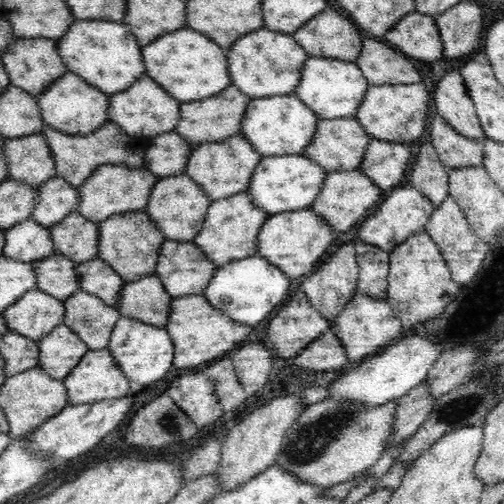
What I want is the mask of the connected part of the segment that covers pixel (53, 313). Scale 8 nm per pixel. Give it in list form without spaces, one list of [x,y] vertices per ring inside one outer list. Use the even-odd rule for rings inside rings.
[[[36,288],[26,291],[1,315],[11,332],[38,341],[54,327],[64,325],[65,306],[62,300]]]

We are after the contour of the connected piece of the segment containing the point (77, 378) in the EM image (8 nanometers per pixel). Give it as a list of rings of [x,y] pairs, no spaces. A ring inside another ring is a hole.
[[[107,348],[100,350],[88,349],[77,366],[72,368],[69,375],[66,375],[62,381],[66,387],[67,404],[72,406],[126,397],[137,388],[126,378],[121,368],[118,368],[116,359]]]

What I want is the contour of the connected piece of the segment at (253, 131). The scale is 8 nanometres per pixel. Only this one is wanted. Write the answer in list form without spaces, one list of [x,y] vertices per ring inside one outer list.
[[[291,94],[255,98],[249,103],[246,114],[242,118],[241,134],[246,137],[246,140],[249,140],[256,152],[263,156],[302,154],[304,147],[313,139],[316,128],[318,128],[318,122],[320,122],[314,112],[310,111],[298,97]]]

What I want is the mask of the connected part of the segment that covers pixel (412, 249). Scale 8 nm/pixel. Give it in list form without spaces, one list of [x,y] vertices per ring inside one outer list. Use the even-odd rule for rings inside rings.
[[[426,229],[413,232],[389,252],[387,281],[386,299],[406,331],[426,328],[458,292],[438,245]]]

